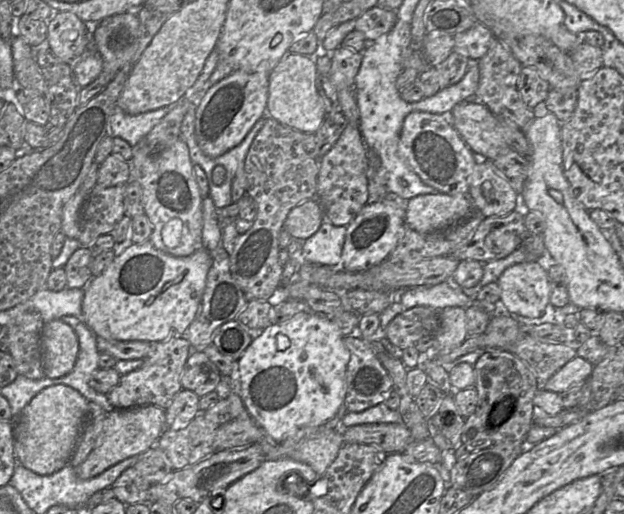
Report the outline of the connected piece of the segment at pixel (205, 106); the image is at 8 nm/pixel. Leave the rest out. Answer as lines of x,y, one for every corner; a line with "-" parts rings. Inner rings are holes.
234,71
206,93
196,110
195,134
199,147
209,157
219,157
238,146
254,124
266,115
268,72

